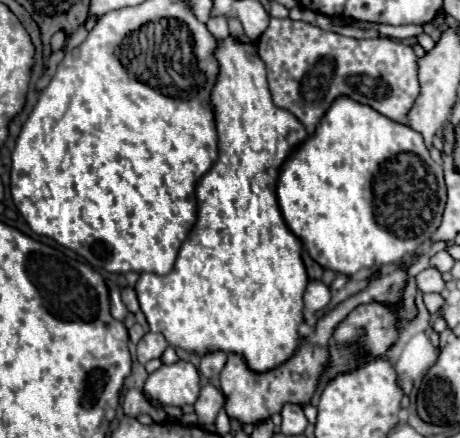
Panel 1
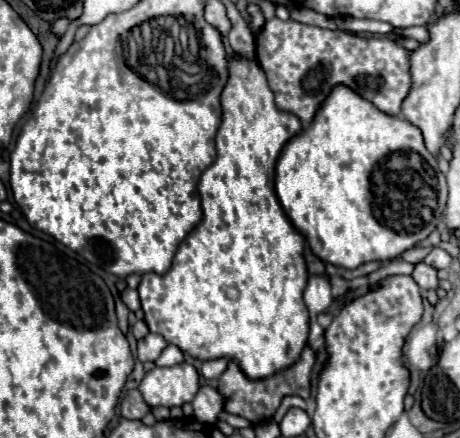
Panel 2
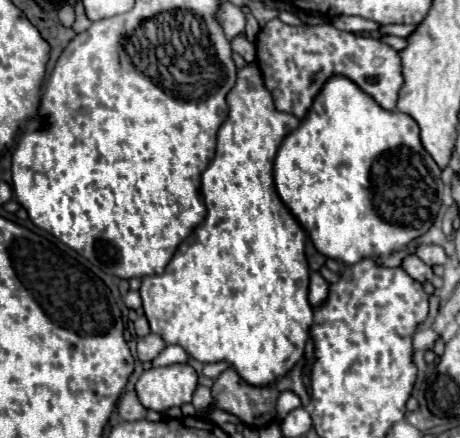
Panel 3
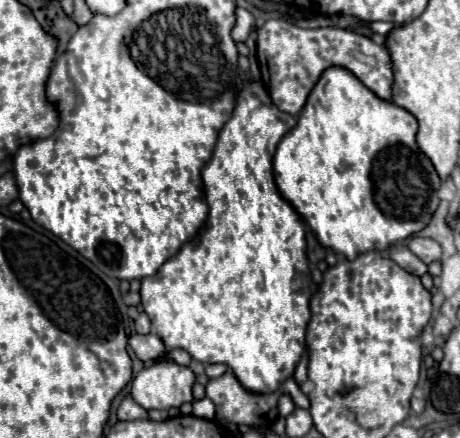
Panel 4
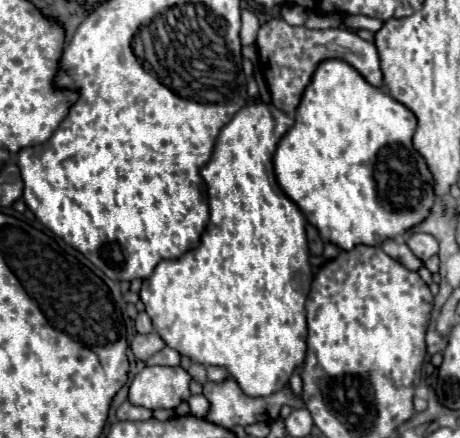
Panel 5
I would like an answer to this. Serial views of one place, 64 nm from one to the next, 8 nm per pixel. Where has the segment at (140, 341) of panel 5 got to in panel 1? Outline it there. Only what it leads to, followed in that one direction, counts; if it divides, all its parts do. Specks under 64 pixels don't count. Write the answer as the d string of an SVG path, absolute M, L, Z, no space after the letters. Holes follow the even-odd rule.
M146 332L142 336L142 340L138 342L138 362L146 364L152 358L160 358L162 352L166 350L168 342L164 340L162 334L154 334L154 332Z

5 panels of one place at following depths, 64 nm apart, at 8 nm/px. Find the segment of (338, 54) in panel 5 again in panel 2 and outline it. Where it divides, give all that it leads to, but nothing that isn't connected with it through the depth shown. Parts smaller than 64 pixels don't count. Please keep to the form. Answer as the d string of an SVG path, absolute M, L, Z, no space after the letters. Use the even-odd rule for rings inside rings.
M270 18L256 36L256 58L266 72L268 86L274 92L274 98L276 98L276 106L280 110L296 114L304 126L312 124L312 120L314 120L316 112L320 110L320 106L324 104L324 100L340 84L352 88L358 96L372 102L378 110L382 110L390 116L400 116L402 102L412 90L410 50L398 46L396 40L392 40L388 36L386 38L350 36L350 34L344 34L344 32L332 32L332 30L324 30L324 28L318 28L318 26L300 24L300 22L294 22L294 20Z

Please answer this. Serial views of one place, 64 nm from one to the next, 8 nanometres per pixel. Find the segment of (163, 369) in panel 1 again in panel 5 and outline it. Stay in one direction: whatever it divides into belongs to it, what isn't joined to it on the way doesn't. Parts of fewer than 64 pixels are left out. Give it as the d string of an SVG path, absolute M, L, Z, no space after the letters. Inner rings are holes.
M146 366L130 384L128 400L150 410L176 408L190 398L192 376L182 366Z

